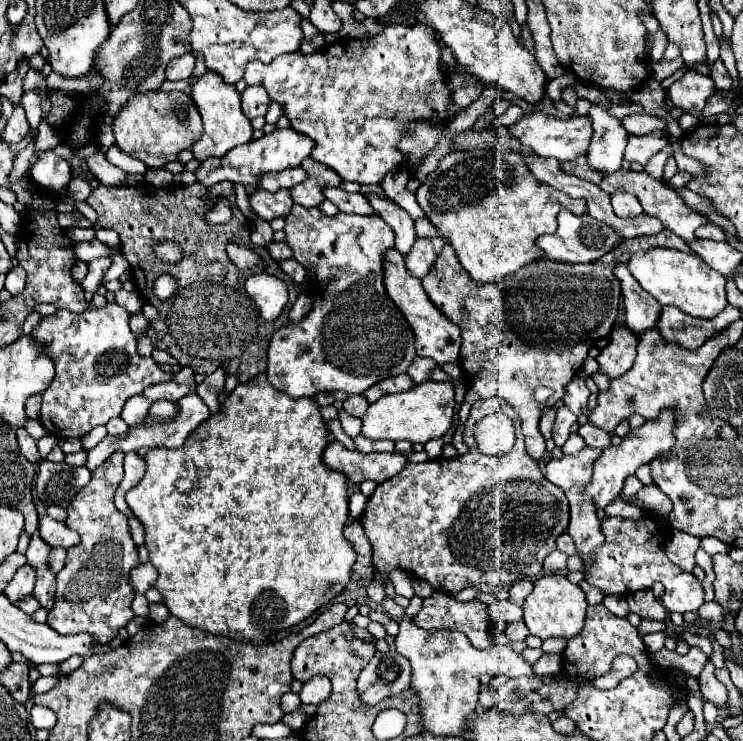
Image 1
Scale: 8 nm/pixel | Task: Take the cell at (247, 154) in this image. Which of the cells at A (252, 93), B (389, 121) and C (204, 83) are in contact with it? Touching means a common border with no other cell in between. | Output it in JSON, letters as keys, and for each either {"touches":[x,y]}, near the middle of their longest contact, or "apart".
{"A":"apart","B":{"touches":[305,135]},"C":{"touches":[227,152]}}

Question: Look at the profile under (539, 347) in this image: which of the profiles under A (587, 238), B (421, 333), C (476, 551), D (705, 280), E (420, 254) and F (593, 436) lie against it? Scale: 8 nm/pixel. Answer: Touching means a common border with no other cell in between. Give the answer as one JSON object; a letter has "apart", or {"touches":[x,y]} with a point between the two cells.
{"A":{"touches":[583,262]},"B":{"touches":[444,316]},"C":{"touches":[520,426]},"D":{"touches":[656,247]},"E":{"touches":[434,261]},"F":"apart"}

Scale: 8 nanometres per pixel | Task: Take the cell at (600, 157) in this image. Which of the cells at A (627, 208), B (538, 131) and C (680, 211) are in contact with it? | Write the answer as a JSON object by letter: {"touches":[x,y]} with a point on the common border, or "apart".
{"A":"apart","B":{"touches":[591,134]},"C":{"touches":[600,169]}}

